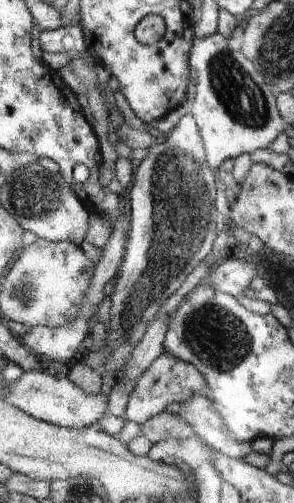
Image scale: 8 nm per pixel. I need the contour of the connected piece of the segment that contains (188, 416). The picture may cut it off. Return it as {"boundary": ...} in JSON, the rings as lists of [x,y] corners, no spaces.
{"boundary":[[[190,395],[190,401],[184,401],[180,407],[178,415],[192,427],[204,445],[236,459],[243,459],[252,452],[251,441],[236,441],[226,433],[222,427],[222,417],[214,411],[206,396]]]}

